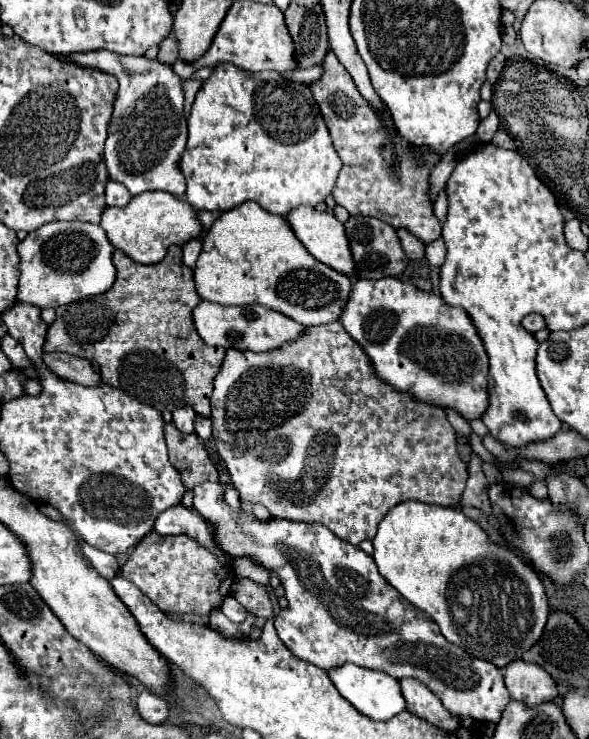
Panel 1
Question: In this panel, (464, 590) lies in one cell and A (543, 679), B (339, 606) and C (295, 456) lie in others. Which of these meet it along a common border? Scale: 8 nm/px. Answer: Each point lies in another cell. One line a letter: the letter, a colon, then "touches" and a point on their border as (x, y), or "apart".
A: touches (511, 662)
B: touches (431, 618)
C: touches (408, 500)

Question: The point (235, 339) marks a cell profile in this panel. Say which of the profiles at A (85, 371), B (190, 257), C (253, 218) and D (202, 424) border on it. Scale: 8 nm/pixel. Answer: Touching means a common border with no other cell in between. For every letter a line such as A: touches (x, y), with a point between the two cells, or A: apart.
A: apart
B: apart
C: touches (256, 303)
D: apart

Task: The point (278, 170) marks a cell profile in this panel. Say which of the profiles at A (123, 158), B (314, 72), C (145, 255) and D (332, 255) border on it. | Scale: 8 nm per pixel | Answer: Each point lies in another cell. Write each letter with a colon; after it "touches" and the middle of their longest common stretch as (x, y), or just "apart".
A: touches (181, 157)
B: touches (294, 80)
C: touches (190, 205)
D: touches (299, 205)

